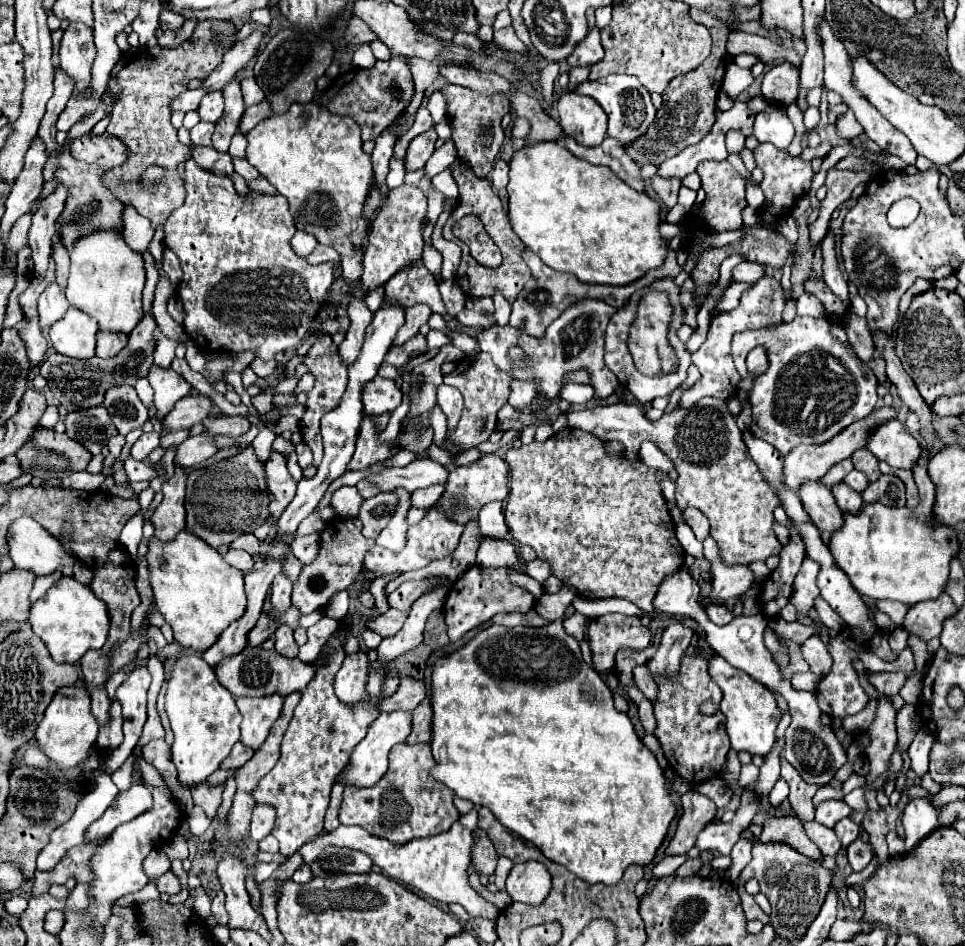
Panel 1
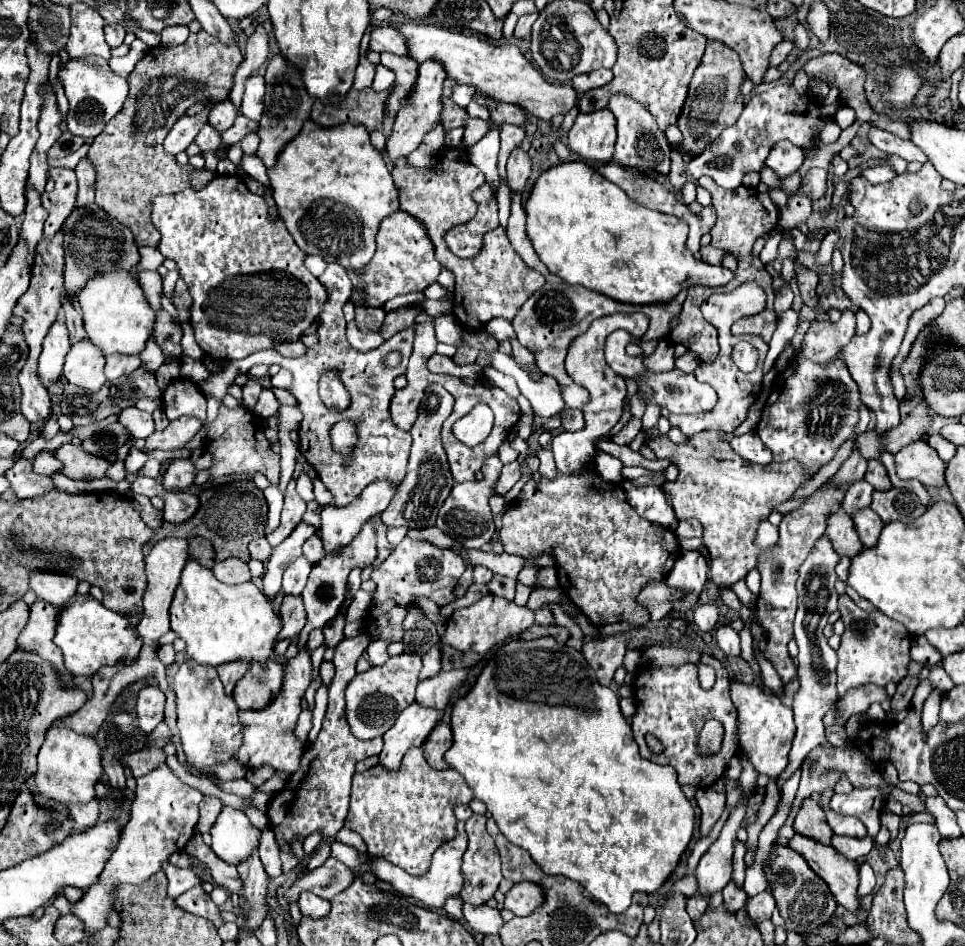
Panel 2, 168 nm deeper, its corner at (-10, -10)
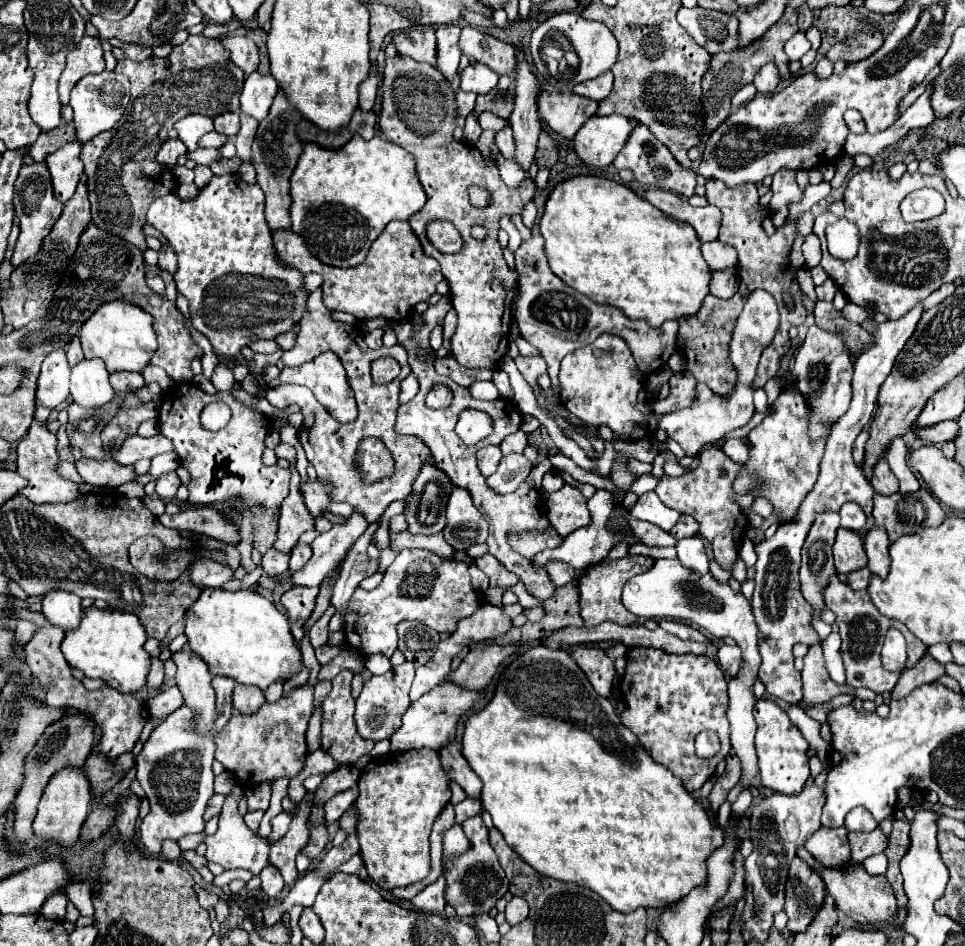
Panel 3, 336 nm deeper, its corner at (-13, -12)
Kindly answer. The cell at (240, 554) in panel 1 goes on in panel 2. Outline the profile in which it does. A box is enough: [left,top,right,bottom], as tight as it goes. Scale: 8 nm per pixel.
[213,558,251,584]

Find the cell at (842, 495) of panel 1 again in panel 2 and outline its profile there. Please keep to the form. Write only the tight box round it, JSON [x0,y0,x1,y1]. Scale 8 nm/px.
[853,508,885,548]

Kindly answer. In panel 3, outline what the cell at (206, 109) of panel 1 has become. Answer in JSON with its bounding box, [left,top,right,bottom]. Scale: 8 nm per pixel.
[214,112,240,136]

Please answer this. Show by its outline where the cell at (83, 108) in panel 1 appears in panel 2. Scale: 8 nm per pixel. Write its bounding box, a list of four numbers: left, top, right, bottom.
[59,62,127,138]

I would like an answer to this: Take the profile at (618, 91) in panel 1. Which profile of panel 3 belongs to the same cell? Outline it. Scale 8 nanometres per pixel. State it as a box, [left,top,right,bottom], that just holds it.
[614,120,696,198]

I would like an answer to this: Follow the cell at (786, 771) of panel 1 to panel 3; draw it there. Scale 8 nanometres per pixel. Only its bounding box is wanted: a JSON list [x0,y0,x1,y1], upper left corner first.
[804,826,850,866]

